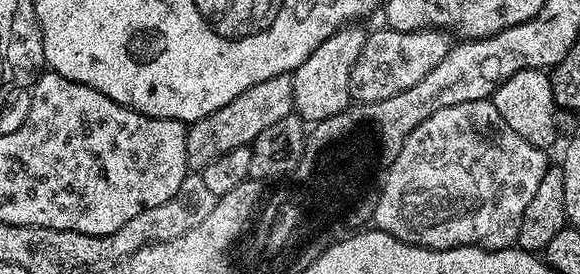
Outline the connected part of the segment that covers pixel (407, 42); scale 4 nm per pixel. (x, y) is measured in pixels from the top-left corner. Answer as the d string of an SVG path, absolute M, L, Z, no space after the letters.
M386 27L372 28L349 75L352 98L356 102L370 103L401 95L401 91L413 87L413 83L421 83L421 79L425 79L425 75L429 75L429 71L433 71L433 67L437 67L441 59L445 59L452 44L452 34L441 29L420 29L406 33Z

